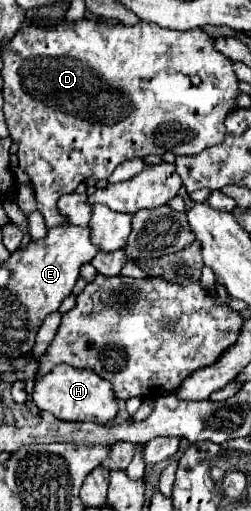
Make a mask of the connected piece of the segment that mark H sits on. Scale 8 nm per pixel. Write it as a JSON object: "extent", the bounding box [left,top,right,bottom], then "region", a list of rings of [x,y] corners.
{"extent":[32,364,118,424],"region":[[[60,364],[60,366],[52,368],[48,374],[44,374],[40,380],[36,380],[32,398],[40,410],[50,412],[58,420],[64,420],[64,422],[106,424],[118,412],[116,396],[112,392],[112,384],[108,380],[100,378],[92,370],[76,370],[76,368],[70,368],[68,364]]]}

